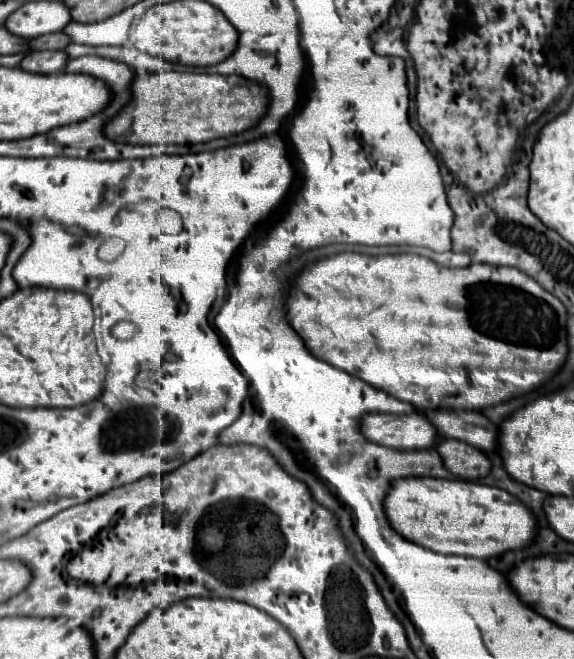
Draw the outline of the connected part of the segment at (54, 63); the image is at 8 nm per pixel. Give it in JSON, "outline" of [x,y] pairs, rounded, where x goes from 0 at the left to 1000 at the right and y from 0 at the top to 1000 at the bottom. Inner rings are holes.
{"outline":[[[87,76],[49,79],[42,85],[42,91],[35,94],[35,103],[42,109],[56,109],[56,112],[94,112],[94,109],[111,106],[115,91],[118,91],[118,85],[108,76],[98,76],[98,79],[87,79]]]}

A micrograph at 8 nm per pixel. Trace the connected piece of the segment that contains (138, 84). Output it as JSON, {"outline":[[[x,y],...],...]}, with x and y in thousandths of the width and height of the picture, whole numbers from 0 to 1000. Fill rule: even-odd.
{"outline":[[[291,108],[282,112],[258,112],[233,124],[233,155],[226,152],[192,185],[181,188],[185,209],[213,219],[348,219],[373,209],[415,203],[443,188],[460,173],[463,137],[446,124],[418,115],[336,111],[328,108]]]}

